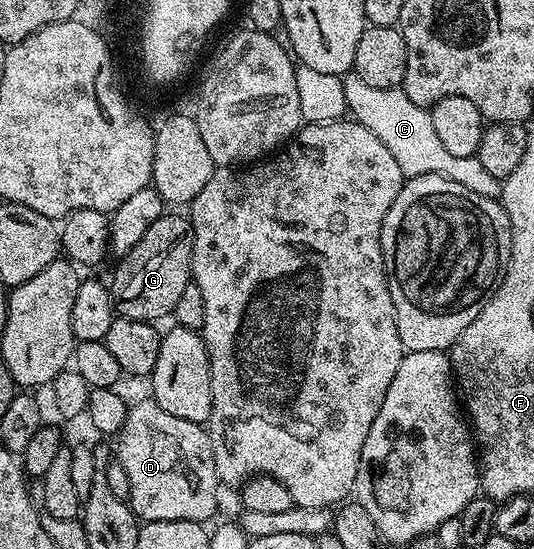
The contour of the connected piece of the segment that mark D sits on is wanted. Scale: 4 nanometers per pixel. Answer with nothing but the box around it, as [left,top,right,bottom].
[115,398,219,522]

